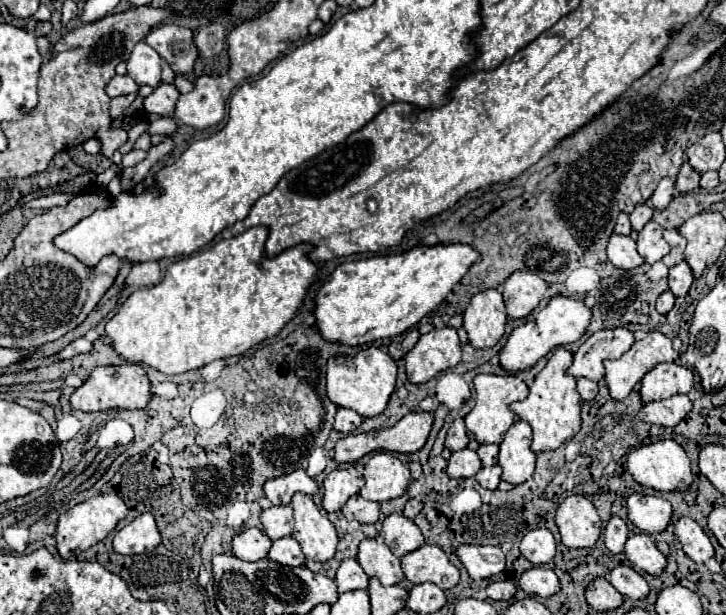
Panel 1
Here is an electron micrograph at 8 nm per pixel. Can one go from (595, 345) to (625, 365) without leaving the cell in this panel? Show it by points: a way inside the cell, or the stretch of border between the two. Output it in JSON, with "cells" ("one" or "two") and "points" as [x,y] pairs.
{"cells":"two","points":[[604,378],[606,371],[604,362],[619,359],[623,353],[626,353],[631,348],[635,341]]}

